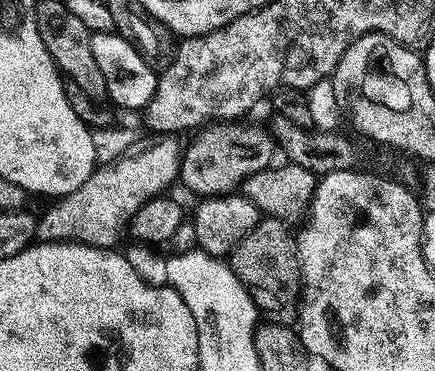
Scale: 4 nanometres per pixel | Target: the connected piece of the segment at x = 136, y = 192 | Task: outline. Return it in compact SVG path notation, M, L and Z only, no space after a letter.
M160 137L157 143L149 145L145 151L141 149L133 150L131 153L125 153L113 163L106 163L97 166L90 177L86 177L86 181L82 181L82 185L78 185L78 189L74 189L74 193L69 195L61 195L55 200L53 207L48 207L44 212L39 212L36 220L36 239L41 243L66 243L75 241L85 243L91 247L110 247L115 248L116 242L120 239L120 234L129 230L132 215L138 213L138 209L142 209L142 205L146 205L146 201L163 196L164 191L173 182L178 179L180 169L180 157L182 154L182 143L176 137Z

